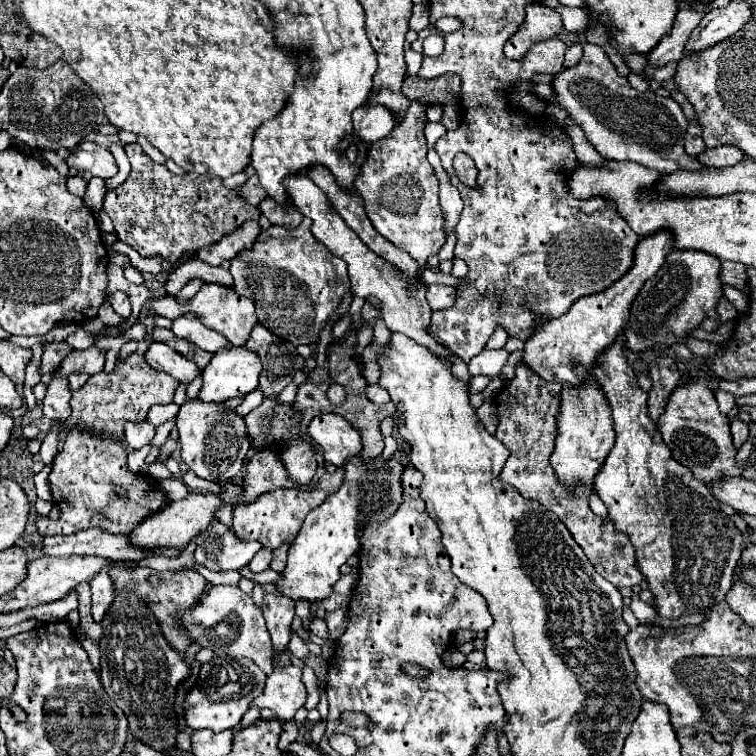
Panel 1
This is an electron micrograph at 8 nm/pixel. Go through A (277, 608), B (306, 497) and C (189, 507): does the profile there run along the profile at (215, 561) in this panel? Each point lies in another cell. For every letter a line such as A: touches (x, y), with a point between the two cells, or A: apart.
A: apart
B: touches (246, 540)
C: touches (204, 529)

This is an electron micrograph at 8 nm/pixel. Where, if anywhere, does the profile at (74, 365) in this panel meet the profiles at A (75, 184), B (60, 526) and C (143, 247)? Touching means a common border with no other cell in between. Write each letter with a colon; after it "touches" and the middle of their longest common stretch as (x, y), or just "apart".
A: apart
B: touches (59, 376)
C: apart

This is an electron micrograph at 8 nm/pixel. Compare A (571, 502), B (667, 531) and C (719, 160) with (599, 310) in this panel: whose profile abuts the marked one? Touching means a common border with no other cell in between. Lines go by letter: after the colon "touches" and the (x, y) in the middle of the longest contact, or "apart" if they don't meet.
A: touches (539, 374)
B: touches (601, 352)
C: apart

